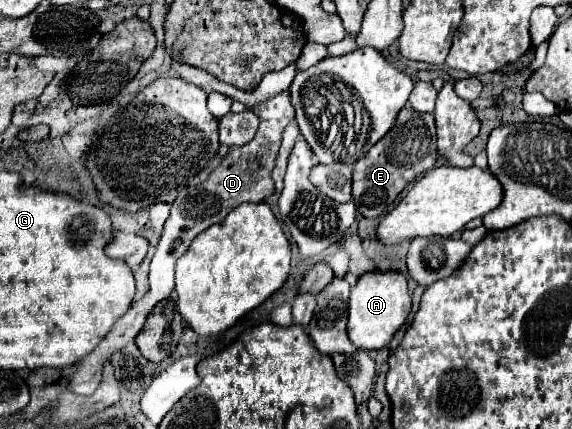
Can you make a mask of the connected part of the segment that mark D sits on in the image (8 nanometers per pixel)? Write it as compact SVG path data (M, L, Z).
M284 90L280 94L274 94L270 100L262 102L258 106L252 106L250 110L260 118L260 128L258 128L254 140L240 148L228 148L220 166L214 168L212 174L204 182L200 182L192 188L184 188L176 196L176 200L170 204L170 216L164 224L158 250L150 262L150 276L148 276L150 290L144 294L142 300L132 304L132 308L118 320L118 324L114 324L114 328L106 336L106 340L102 340L102 344L94 352L84 356L78 372L72 374L72 382L70 382L72 392L92 394L98 388L98 384L100 384L98 370L102 370L102 364L108 362L112 352L122 350L128 342L132 342L138 336L150 310L174 290L174 264L176 264L178 256L182 256L182 252L186 252L190 242L202 230L206 230L212 224L220 224L228 216L228 212L232 212L238 204L262 202L264 198L268 198L274 192L272 170L274 170L274 162L276 162L278 148L282 142L282 132L290 124L290 120L294 120L294 108L290 104L290 94L288 94L288 90Z

